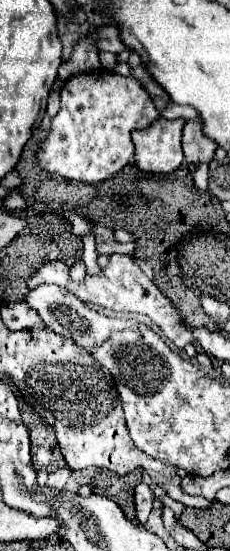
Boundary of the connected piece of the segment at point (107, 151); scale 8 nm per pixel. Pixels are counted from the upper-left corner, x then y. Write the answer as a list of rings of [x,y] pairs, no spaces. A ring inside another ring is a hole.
[[[95,71],[73,77],[61,89],[61,109],[51,119],[47,139],[37,151],[39,169],[87,185],[117,175],[133,157],[131,131],[149,127],[159,117],[153,99],[135,77]]]

